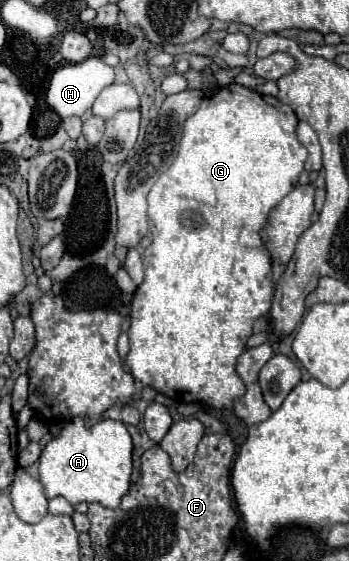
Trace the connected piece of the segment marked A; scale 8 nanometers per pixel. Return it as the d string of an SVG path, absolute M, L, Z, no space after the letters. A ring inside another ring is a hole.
M81 417L67 421L63 431L53 437L39 457L39 481L45 487L47 499L65 497L69 503L101 503L115 509L121 497L129 491L133 473L133 441L121 421L101 419L87 427Z

